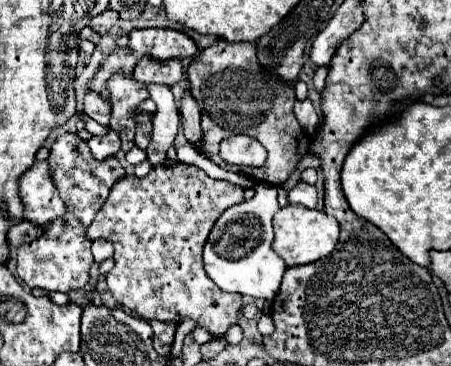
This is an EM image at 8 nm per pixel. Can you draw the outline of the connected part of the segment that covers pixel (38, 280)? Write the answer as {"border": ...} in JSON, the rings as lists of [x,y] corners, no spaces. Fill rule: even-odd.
{"border":[[[63,134],[55,140],[49,156],[49,168],[67,212],[61,220],[55,220],[55,224],[49,226],[37,240],[17,248],[17,276],[29,288],[43,288],[47,292],[79,290],[89,284],[89,268],[93,264],[87,228],[93,222],[93,216],[105,204],[113,184],[125,178],[125,170],[117,158],[107,162],[93,160],[87,142],[83,142],[77,134]]]}

